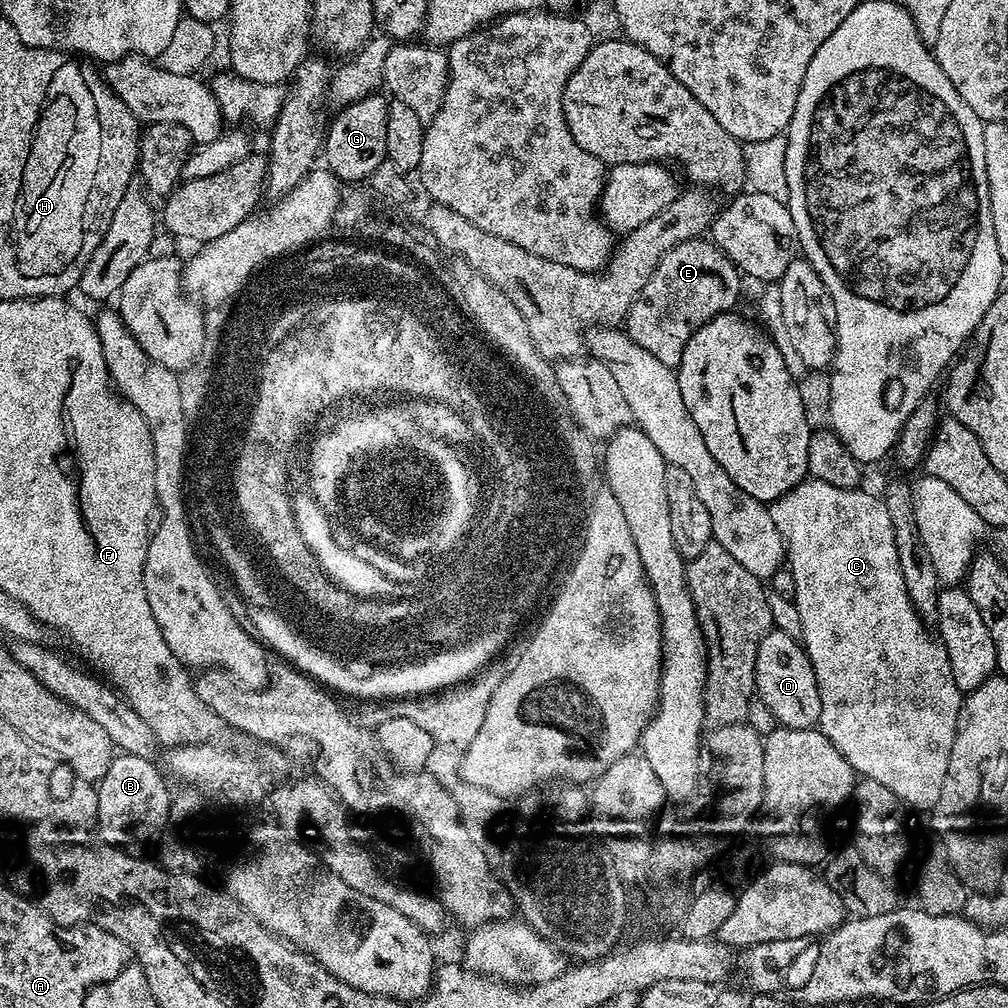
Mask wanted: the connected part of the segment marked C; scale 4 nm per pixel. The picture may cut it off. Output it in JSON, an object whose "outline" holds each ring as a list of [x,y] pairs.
{"outline":[[[805,478],[790,489],[784,496],[771,501],[766,508],[766,516],[776,527],[775,535],[783,540],[786,549],[786,560],[794,578],[796,613],[800,619],[800,636],[804,650],[807,652],[814,678],[818,686],[818,694],[822,702],[818,730],[830,742],[846,762],[850,762],[857,777],[882,782],[886,790],[894,790],[901,804],[912,808],[931,809],[939,796],[943,776],[946,774],[947,760],[952,753],[956,737],[956,723],[962,703],[962,693],[954,686],[954,674],[950,670],[950,658],[944,645],[939,643],[935,635],[927,632],[925,621],[914,610],[910,602],[910,594],[906,594],[906,582],[902,582],[902,566],[898,562],[898,546],[894,546],[894,530],[890,526],[890,514],[886,510],[883,499],[879,495],[871,496],[860,488],[839,488],[830,486],[830,482],[822,482]]]}

